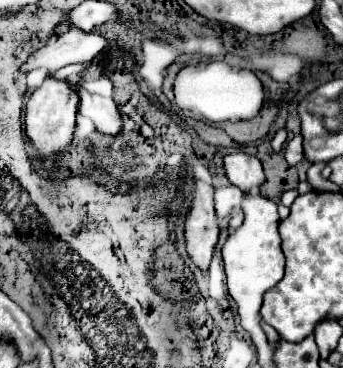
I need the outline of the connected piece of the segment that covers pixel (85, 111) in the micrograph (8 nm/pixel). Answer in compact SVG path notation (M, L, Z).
M78 83L78 95L80 95L80 113L94 123L98 133L112 137L122 131L124 121L114 99L104 99L100 95L88 93L82 87L82 83Z

